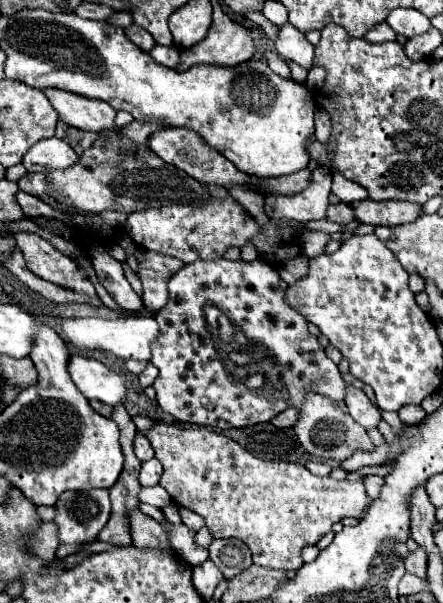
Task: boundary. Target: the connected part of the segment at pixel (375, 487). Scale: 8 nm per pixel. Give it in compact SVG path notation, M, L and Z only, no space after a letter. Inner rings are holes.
M368 475L368 477L364 477L362 481L364 481L364 485L366 485L366 491L368 491L368 495L370 495L372 499L380 497L380 491L382 491L382 487L384 487L384 479L382 479L382 477Z

